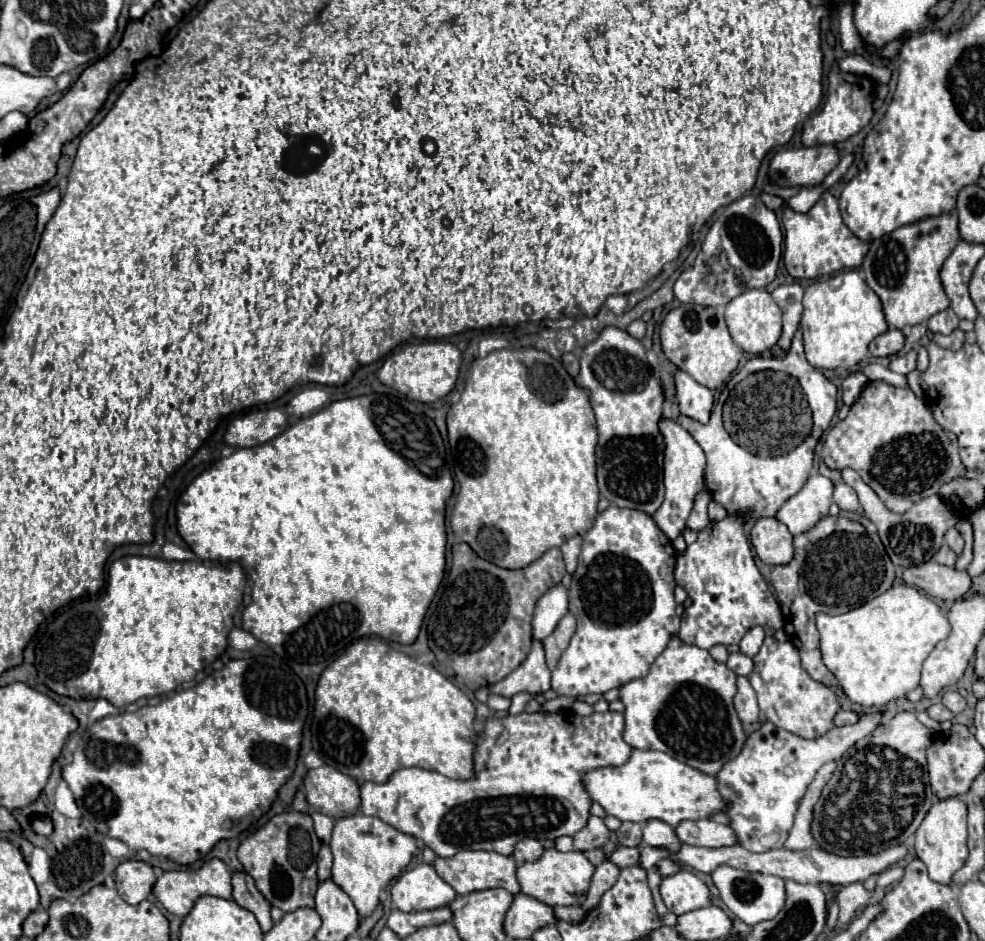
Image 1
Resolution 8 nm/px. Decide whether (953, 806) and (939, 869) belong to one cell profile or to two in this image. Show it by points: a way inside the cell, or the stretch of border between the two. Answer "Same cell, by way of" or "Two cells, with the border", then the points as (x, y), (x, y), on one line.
Same cell, by way of (948, 839)

